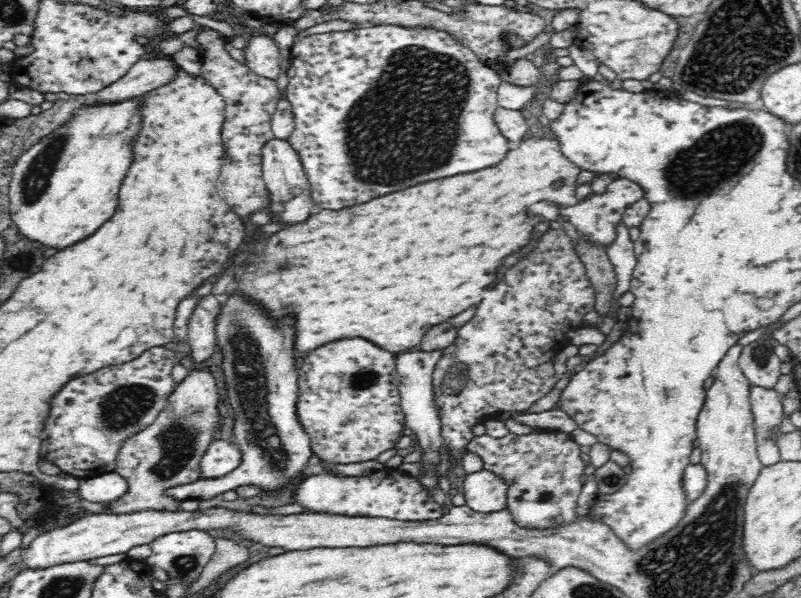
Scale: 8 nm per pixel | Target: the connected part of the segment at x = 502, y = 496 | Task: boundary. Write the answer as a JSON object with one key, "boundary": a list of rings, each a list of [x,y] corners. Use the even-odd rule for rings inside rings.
{"boundary":[[[487,470],[466,475],[462,492],[465,505],[475,513],[491,513],[507,508],[507,484]]]}

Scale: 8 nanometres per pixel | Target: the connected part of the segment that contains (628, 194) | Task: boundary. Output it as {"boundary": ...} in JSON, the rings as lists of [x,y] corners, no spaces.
{"boundary":[[[618,178],[608,184],[604,193],[593,193],[586,200],[577,202],[574,206],[559,209],[559,214],[560,218],[568,219],[575,226],[579,235],[584,235],[584,237],[608,246],[616,236],[615,224],[621,221],[622,213],[626,207],[634,204],[643,196],[644,191],[638,184],[624,178]]]}

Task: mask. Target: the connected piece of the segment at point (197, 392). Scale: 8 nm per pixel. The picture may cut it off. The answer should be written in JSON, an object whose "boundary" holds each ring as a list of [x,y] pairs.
{"boundary":[[[193,369],[169,396],[166,409],[134,438],[128,438],[115,462],[115,471],[126,479],[126,492],[108,502],[104,514],[138,514],[146,510],[156,513],[180,512],[180,499],[170,497],[169,490],[176,486],[200,480],[199,462],[213,435],[218,430],[219,395],[212,373]]]}

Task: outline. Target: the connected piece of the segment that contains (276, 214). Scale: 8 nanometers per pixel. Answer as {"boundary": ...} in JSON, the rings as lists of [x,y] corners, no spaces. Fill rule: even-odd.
{"boundary":[[[277,138],[268,142],[265,149],[262,150],[262,170],[264,182],[270,191],[270,199],[272,199],[268,210],[268,212],[270,212],[271,222],[282,222],[282,220],[284,220],[284,222],[288,222],[288,224],[296,224],[296,222],[306,220],[306,218],[312,214],[312,206],[314,206],[314,203],[311,197],[307,176],[303,171],[299,156],[291,147],[291,144],[286,140],[278,140]],[[295,187],[302,189],[302,193],[294,196],[294,194],[292,194],[292,188]]]}

